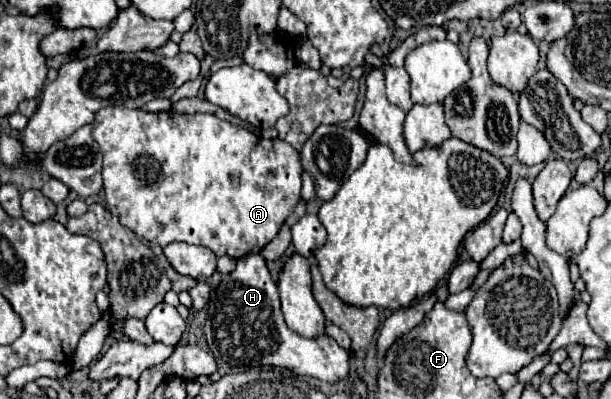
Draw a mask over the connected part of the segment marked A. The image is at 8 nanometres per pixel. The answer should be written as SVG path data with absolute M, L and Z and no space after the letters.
M108 106L96 114L92 136L104 152L102 176L110 212L138 238L146 238L162 248L170 242L186 242L206 246L216 256L226 254L232 258L260 252L278 234L300 200L302 164L298 152L278 138L262 138L214 114L150 114Z

